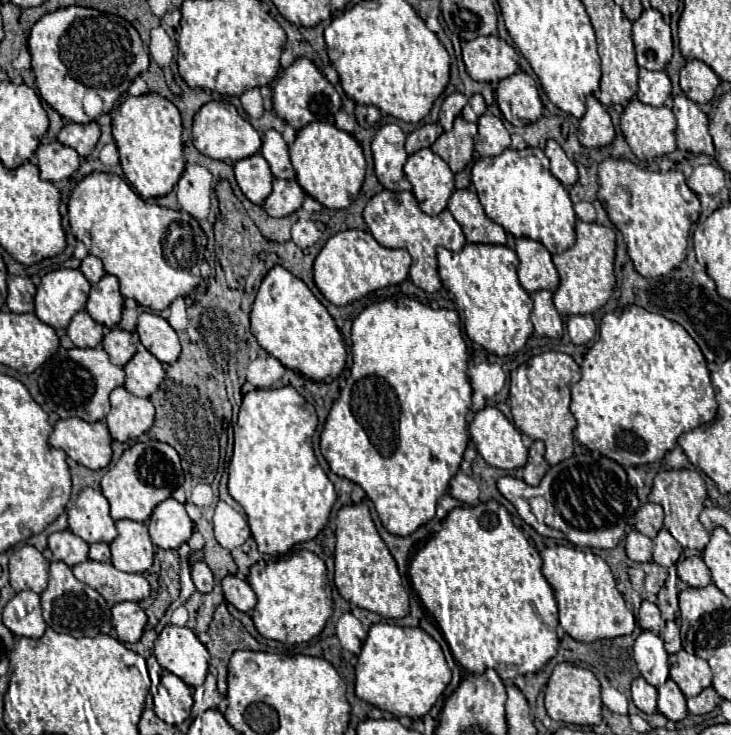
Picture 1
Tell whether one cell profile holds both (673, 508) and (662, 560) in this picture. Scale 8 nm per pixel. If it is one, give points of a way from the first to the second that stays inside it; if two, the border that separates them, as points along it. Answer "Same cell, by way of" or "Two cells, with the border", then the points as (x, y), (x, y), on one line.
Two cells, with the border (664, 528), (671, 533), (671, 536), (684, 549)

